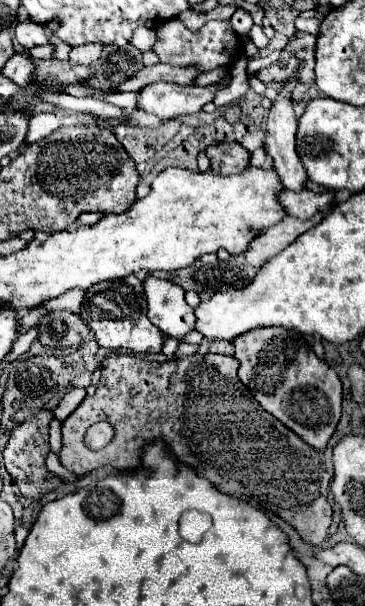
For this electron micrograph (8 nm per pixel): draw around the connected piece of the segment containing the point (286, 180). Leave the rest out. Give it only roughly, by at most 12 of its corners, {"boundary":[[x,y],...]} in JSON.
{"boundary":[[278,90],[268,110],[264,150],[284,188],[300,192],[308,174],[296,154],[292,90]]}

